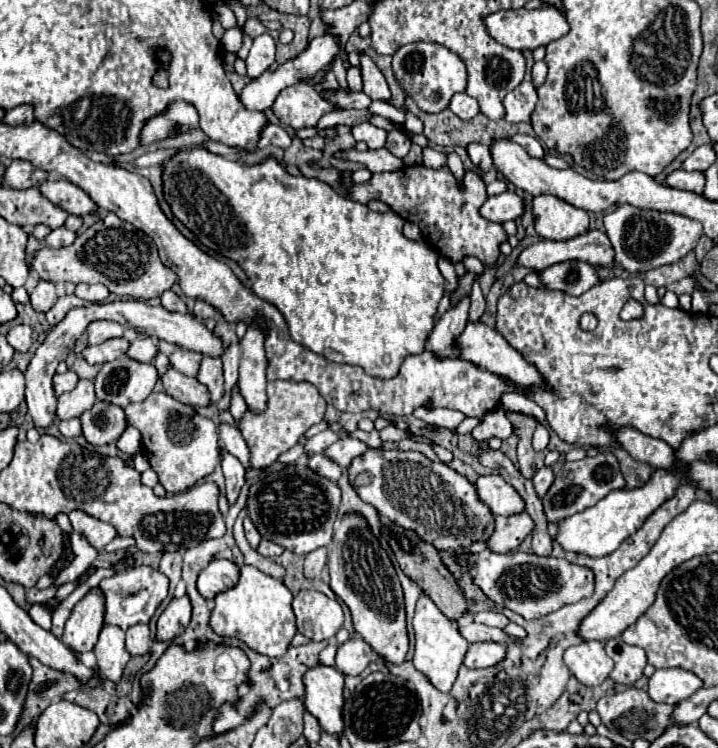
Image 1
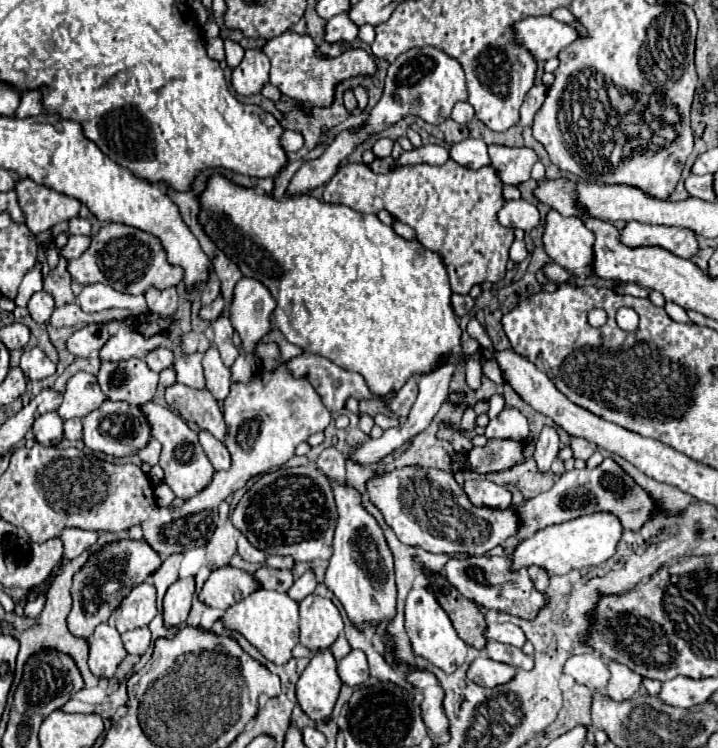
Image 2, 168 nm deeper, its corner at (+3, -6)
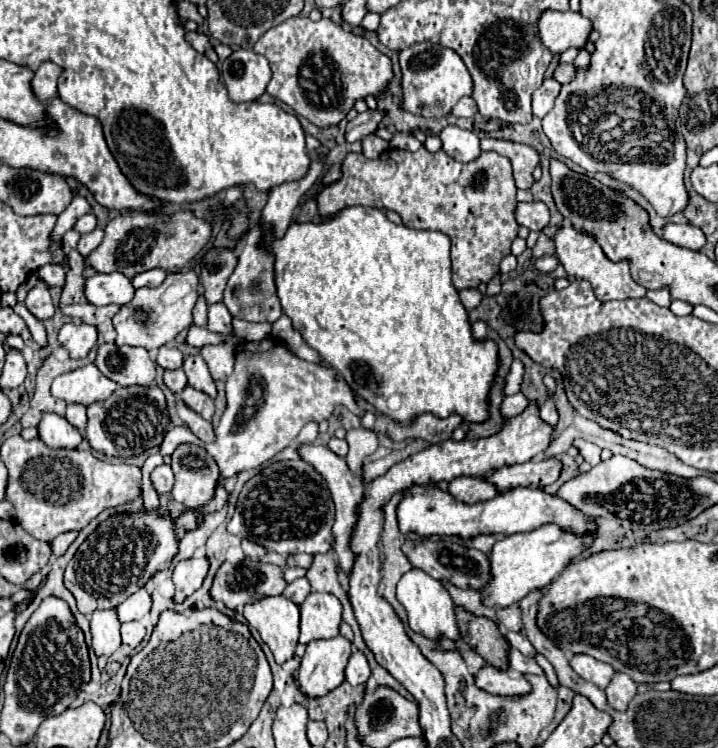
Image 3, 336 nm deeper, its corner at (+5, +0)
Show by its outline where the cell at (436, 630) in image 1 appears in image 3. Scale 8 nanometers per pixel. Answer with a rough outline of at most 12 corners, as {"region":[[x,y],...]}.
{"region":[[420,569],[400,579],[396,597],[412,631],[462,643],[452,597]]}

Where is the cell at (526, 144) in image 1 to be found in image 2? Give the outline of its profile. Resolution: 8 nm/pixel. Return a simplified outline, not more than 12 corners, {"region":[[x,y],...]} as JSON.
{"region":[[488,147],[490,161],[506,185],[530,179],[538,161],[528,147]]}

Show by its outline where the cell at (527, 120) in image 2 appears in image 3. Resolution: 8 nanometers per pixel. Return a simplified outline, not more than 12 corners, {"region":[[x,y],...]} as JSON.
{"region":[[544,83],[532,93],[532,113],[542,119],[552,109],[560,83]]}

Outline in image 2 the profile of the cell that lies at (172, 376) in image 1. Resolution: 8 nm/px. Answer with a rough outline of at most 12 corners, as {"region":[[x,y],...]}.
{"region":[[176,383],[166,401],[186,421],[224,441],[226,425],[208,389]]}

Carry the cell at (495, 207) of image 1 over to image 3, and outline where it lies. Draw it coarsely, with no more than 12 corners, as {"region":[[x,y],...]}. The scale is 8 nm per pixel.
{"region":[[542,201],[516,205],[518,225],[542,231],[550,219]]}

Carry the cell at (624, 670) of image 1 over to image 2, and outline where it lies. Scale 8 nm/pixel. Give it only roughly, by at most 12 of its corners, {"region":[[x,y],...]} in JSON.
{"region":[[610,661],[608,697],[630,699],[642,677],[626,665]]}

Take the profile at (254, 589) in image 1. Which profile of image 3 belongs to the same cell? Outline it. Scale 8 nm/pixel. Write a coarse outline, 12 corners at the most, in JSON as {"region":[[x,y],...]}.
{"region":[[284,595],[248,603],[242,617],[274,653],[294,655],[298,605]]}

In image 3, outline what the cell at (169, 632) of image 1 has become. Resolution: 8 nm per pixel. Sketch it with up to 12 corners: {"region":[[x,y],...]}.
{"region":[[188,559],[174,567],[174,601],[182,603],[204,581],[208,559]]}

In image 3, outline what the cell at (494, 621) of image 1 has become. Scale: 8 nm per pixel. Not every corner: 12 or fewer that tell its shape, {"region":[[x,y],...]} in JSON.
{"region":[[506,631],[504,639],[520,653],[534,657],[534,647],[528,637]]}

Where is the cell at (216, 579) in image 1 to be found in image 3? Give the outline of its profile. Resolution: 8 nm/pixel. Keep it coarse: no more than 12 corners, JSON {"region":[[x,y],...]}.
{"region":[[226,561],[208,593],[228,609],[280,595],[276,565]]}

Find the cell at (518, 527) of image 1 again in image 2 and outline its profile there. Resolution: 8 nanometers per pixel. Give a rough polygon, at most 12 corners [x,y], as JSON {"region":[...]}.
{"region":[[616,461],[566,471],[522,499],[518,539],[598,511],[638,531],[658,501]]}

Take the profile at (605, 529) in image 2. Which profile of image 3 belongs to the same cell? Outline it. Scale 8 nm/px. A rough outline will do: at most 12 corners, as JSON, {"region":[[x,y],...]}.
{"region":[[554,523],[496,541],[484,605],[544,587],[598,533]]}

